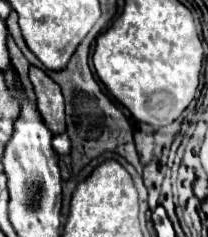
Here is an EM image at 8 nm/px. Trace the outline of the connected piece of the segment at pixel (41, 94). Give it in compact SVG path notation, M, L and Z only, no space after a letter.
M31 68L29 76L35 86L37 108L45 120L45 126L53 134L65 132L65 102L63 102L61 88L39 68Z

